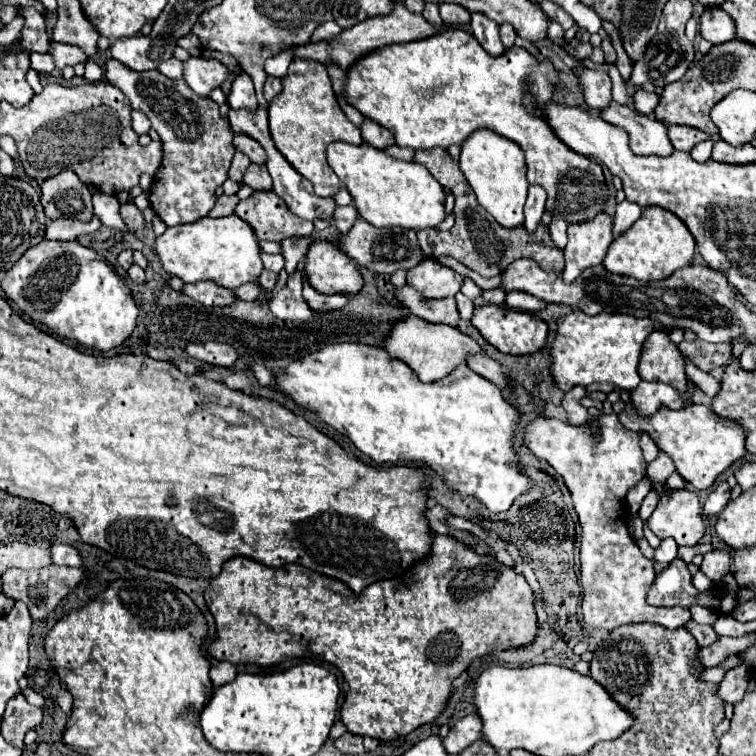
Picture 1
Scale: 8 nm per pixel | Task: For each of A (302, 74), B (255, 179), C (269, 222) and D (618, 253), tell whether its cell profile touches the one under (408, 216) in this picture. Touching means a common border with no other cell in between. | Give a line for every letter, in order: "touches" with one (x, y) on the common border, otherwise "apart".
A: touches (327, 160)
B: apart
C: apart
D: apart

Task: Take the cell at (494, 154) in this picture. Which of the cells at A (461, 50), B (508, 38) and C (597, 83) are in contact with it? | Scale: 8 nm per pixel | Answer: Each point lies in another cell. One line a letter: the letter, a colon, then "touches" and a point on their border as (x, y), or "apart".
A: touches (504, 138)
B: apart
C: apart

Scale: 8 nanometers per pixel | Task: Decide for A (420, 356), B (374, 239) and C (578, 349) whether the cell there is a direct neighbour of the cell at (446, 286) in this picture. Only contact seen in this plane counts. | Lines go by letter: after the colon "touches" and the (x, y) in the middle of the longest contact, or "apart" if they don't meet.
A: apart
B: touches (415, 266)
C: apart

